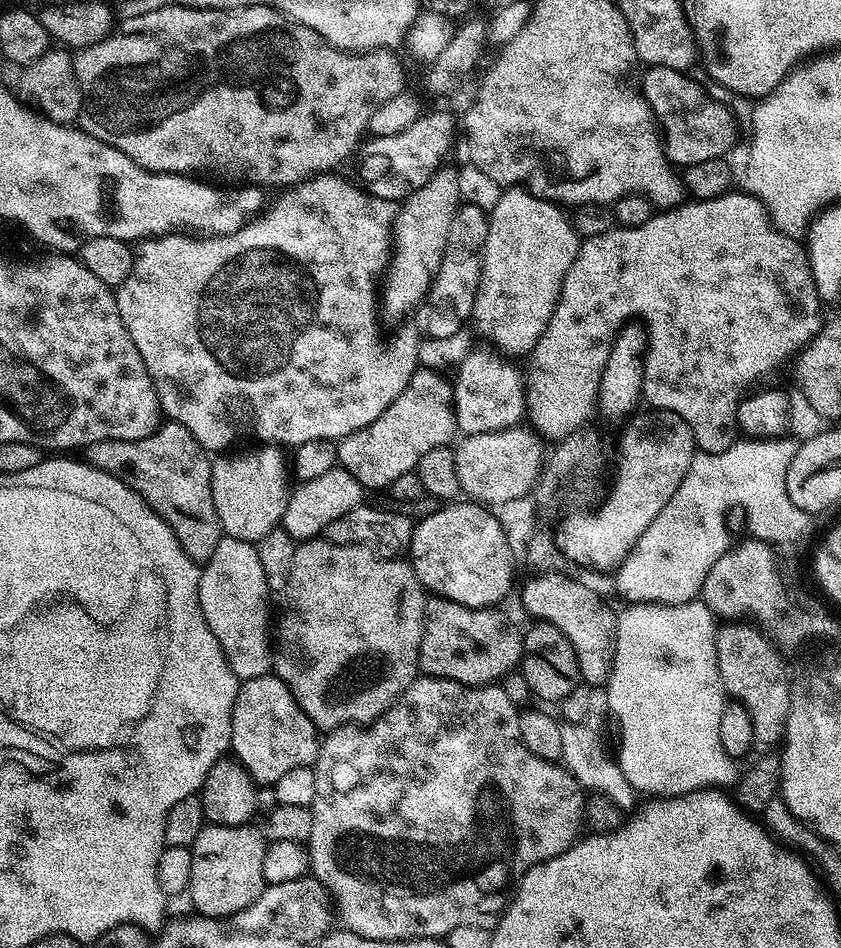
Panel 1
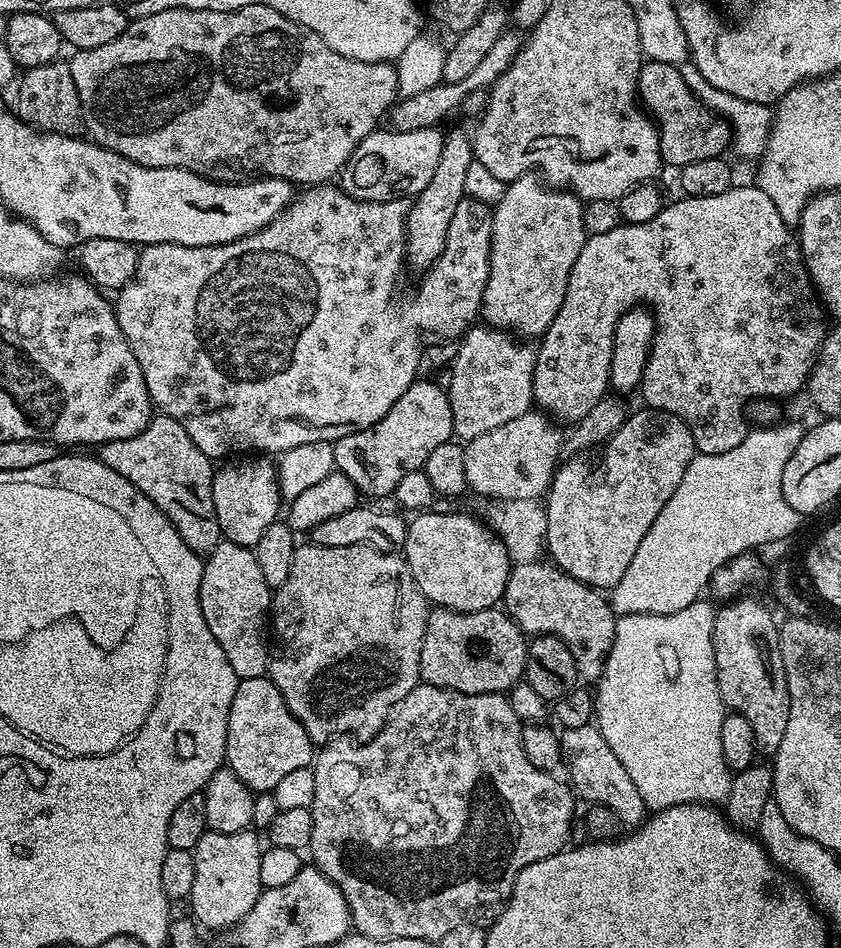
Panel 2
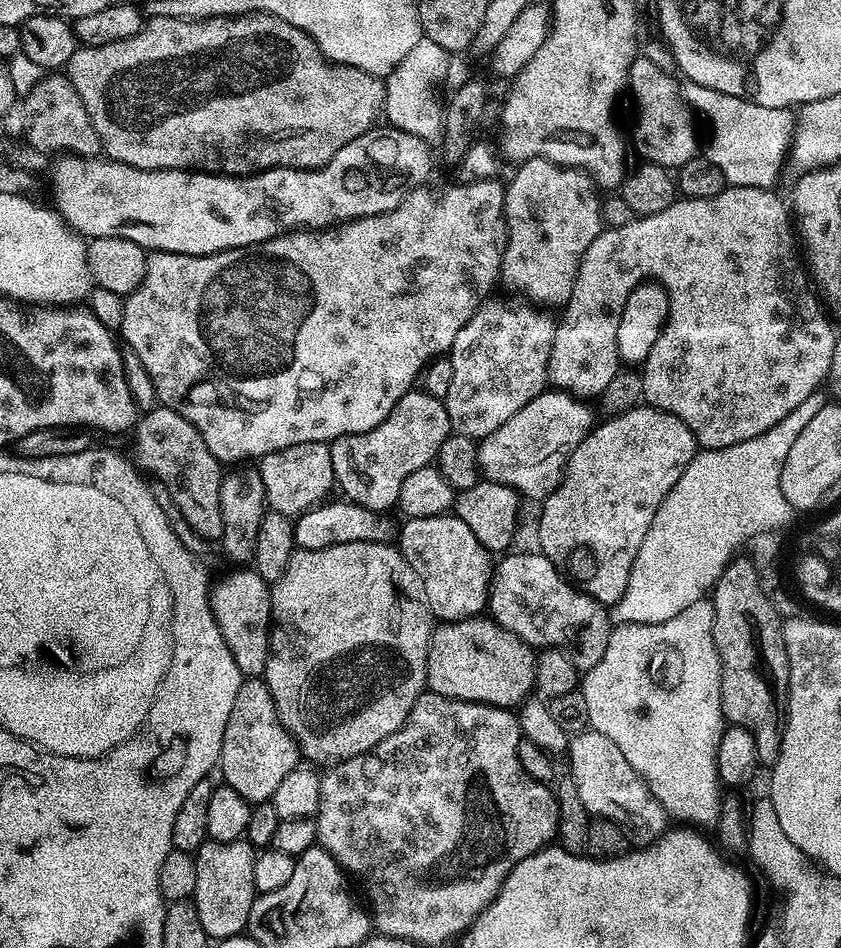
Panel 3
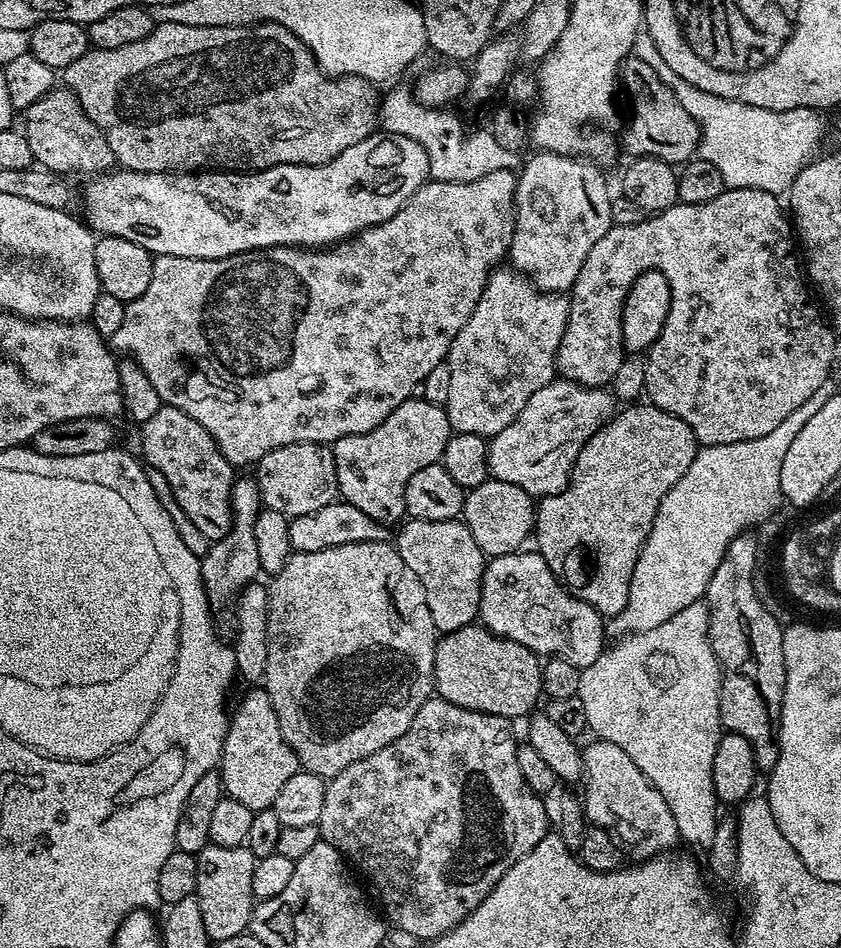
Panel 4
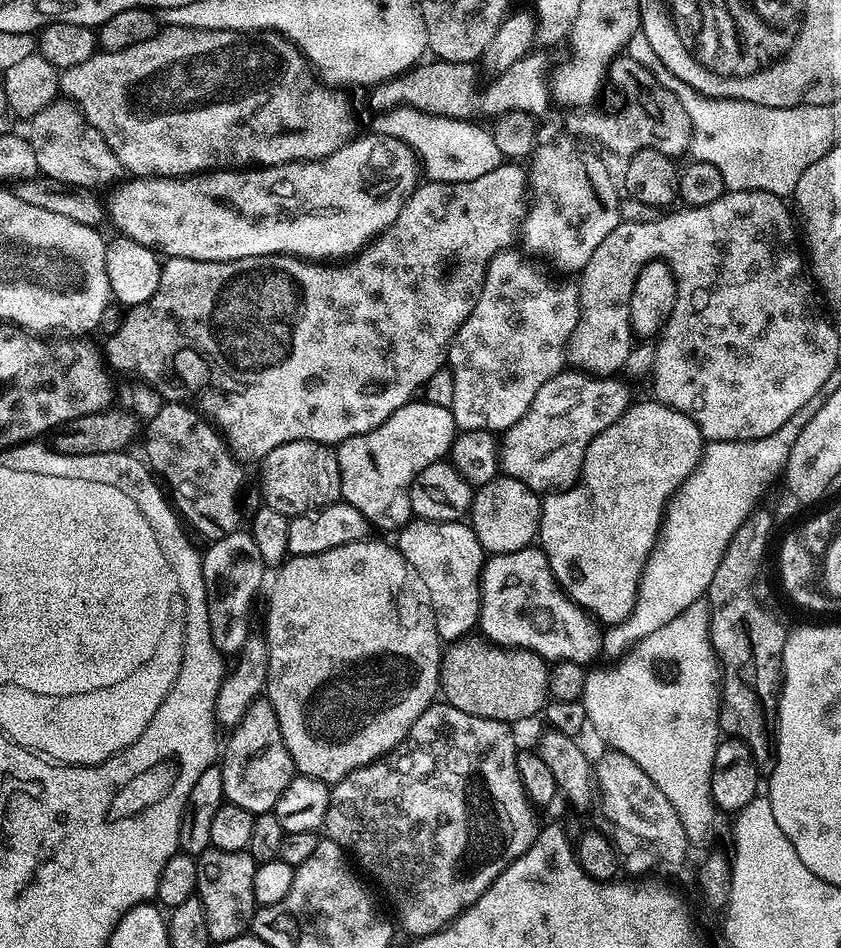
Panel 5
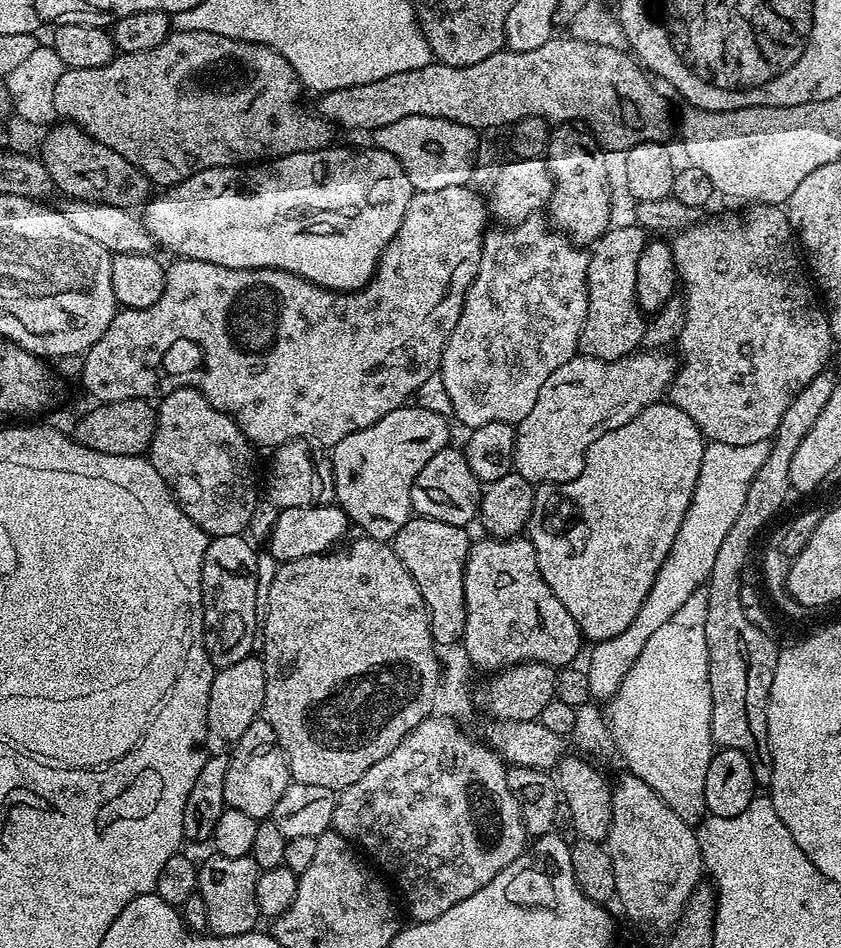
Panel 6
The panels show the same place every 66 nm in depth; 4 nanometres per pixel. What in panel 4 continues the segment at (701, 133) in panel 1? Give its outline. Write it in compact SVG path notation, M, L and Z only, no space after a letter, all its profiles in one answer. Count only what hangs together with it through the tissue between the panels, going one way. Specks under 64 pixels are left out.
M635 58L624 61L619 79L632 99L632 117L624 128L624 148L633 157L657 156L673 166L683 166L697 155L700 146L700 125L678 102L675 92L658 78L653 67Z

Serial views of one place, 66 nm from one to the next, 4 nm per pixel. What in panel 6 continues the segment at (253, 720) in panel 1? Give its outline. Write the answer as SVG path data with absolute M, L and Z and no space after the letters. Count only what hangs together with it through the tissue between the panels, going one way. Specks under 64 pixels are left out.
M258 718L231 745L224 779L224 803L234 810L242 810L242 814L250 814L258 822L266 820L271 817L274 806L278 806L278 798L286 794L289 783L288 759L282 746L267 720Z

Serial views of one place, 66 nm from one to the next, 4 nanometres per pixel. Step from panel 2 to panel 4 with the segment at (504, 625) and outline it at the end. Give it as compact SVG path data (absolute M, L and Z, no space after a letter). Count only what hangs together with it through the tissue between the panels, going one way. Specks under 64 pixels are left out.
M473 622L437 639L434 650L432 682L437 697L454 707L502 715L509 718L527 717L542 700L542 660L533 649L513 640L503 640Z

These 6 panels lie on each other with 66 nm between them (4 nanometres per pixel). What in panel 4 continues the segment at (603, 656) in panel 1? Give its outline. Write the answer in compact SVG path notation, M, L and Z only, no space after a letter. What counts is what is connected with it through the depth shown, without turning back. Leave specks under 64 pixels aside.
M519 550L487 561L480 591L483 627L503 640L513 640L533 650L556 648L557 657L583 670L604 653L606 620L600 611L572 595L552 573L539 551Z

